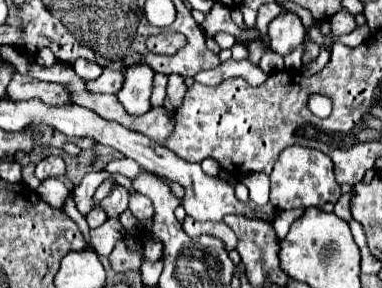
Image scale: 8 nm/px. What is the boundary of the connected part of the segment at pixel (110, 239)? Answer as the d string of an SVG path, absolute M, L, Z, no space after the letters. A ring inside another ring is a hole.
M107 220L103 226L99 226L91 232L91 242L93 242L99 256L109 256L111 250L115 248L117 240L123 234L125 234L125 230L119 220Z

